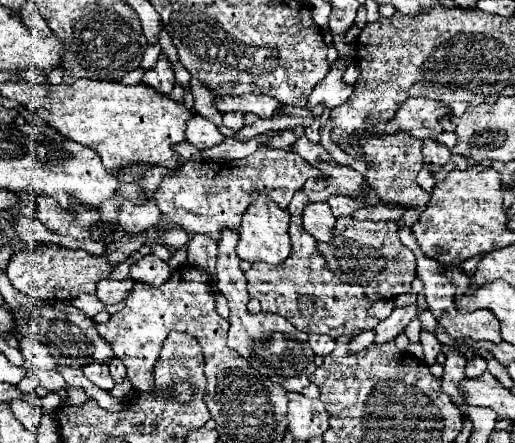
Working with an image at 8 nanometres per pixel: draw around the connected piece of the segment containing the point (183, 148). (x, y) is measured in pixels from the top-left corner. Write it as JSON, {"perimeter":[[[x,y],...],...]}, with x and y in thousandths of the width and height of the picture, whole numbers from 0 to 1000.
{"perimeter":[[[365,321],[344,325],[342,330],[338,330],[338,339],[342,339],[342,343],[346,343],[357,361],[371,363],[394,361],[388,339],[384,339],[384,334],[381,334],[377,327]]]}

